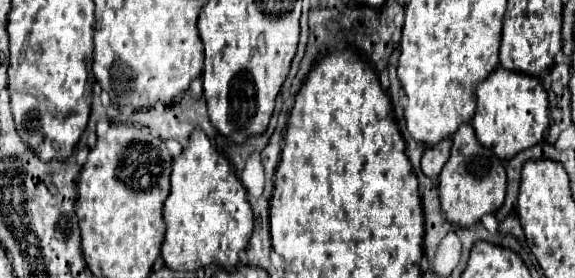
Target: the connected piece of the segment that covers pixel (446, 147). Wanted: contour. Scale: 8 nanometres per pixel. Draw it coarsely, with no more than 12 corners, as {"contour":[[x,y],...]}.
{"contour":[[444,139],[422,157],[422,173],[436,179],[450,157],[452,141]]}

